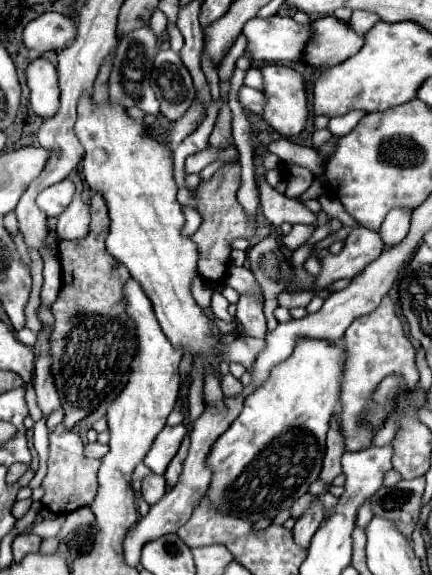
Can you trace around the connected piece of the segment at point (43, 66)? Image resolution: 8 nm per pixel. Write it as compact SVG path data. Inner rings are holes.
M46 58L30 60L26 68L26 84L30 88L32 110L42 118L56 114L56 106L60 104L60 88L54 64Z

